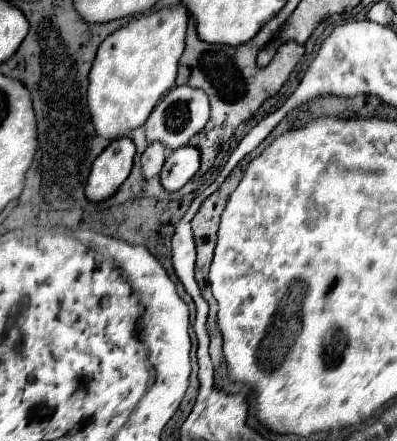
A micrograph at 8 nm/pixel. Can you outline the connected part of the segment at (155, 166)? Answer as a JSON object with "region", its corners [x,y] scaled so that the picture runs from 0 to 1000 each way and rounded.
{"region":[[[393,320],[393,324],[378,324],[373,338],[358,347],[353,365],[358,365],[363,406],[383,406],[383,401],[393,401],[403,392],[408,374],[413,374],[413,361],[418,361],[413,342],[418,342],[418,333]]]}

